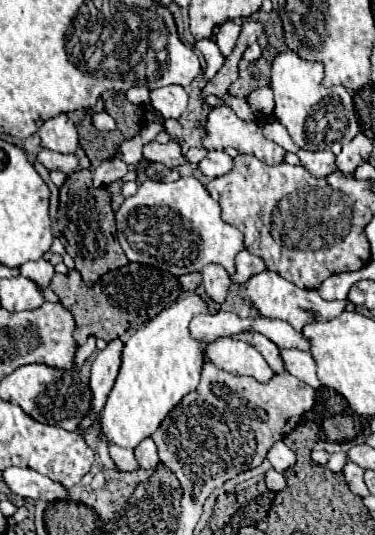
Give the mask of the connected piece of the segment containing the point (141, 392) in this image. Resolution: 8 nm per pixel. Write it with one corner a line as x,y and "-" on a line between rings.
186,292
126,340
116,384
100,416
102,432
108,440
124,448
136,448
188,392
198,388
208,344
194,340
188,332
188,324
196,314
216,312
214,302
204,300
198,292

